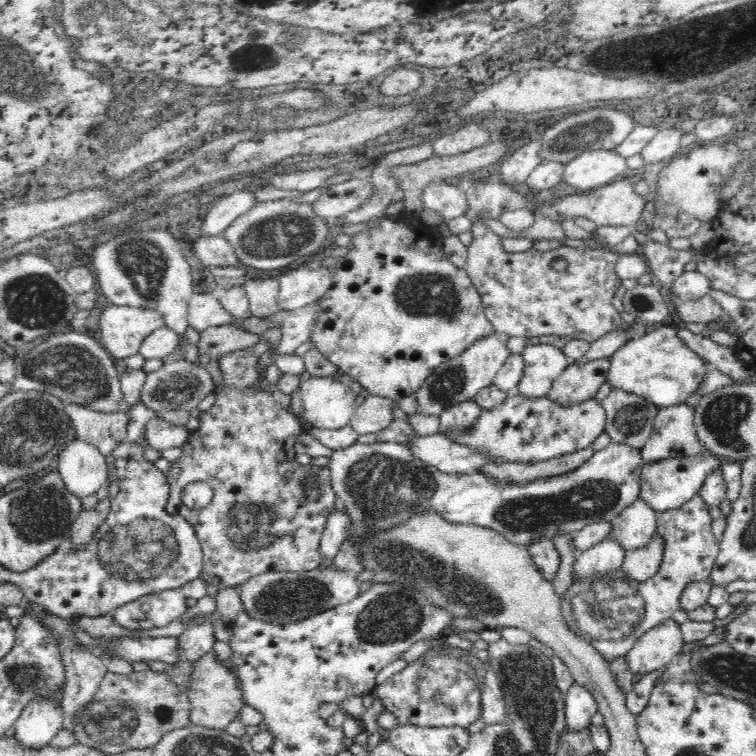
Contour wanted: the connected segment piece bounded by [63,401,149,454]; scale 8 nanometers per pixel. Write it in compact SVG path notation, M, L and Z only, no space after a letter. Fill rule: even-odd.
M66 401L63 403L72 422L72 435L94 444L102 454L110 454L120 443L139 442L149 417L149 413L141 406L132 408L128 412L103 413L80 404L72 404Z

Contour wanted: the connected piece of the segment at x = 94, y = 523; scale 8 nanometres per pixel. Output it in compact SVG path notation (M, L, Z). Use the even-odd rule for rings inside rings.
M110 497L99 500L94 508L82 510L71 526L71 543L72 546L84 546L93 534L104 524L107 514L111 507Z

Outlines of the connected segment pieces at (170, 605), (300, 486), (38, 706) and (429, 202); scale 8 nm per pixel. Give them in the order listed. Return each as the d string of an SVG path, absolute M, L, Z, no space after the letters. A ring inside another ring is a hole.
M178 588L141 596L114 611L114 622L128 630L160 628L170 624L188 608L187 596Z
M242 349L236 350L236 352L230 352L230 354L224 354L221 356L218 361L220 370L222 371L222 383L219 386L219 389L215 392L216 398L213 406L202 412L199 416L199 427L189 432L188 440L181 446L181 455L178 457L178 460L175 460L165 475L168 478L168 485L170 485L170 493L167 502L167 508L170 512L176 512L183 516L191 525L193 530L198 537L198 540L201 542L203 550L203 572L201 578L206 577L208 584L212 582L212 578L216 576L221 587L234 587L244 584L246 580L262 574L263 572L268 571L288 571L288 572L298 572L298 571L307 571L315 569L320 566L324 557L320 555L320 540L321 534L323 533L328 515L336 507L338 503L338 495L334 494L332 489L332 480L330 477L329 467L316 467L316 465L302 465L296 461L294 446L297 439L297 436L308 430L304 429L304 419L294 415L288 408L281 408L278 406L274 398L272 397L272 389L266 382L266 373L262 369L262 366L258 363L258 358L251 354L251 350ZM306 478L313 478L317 484L319 484L320 498L317 501L312 501L309 498L306 498L305 491L306 485L304 485L304 480ZM195 482L205 482L210 485L210 488L213 492L213 497L209 505L200 508L192 509L186 507L180 499L180 493L184 490L185 486L190 483Z
M40 698L32 700L14 724L14 738L25 748L40 750L63 730L63 709L59 702Z
M432 181L425 184L422 203L426 209L435 211L443 221L465 216L469 208L466 192L450 181Z

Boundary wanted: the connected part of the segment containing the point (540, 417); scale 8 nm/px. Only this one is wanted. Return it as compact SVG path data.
M509 393L506 400L496 408L484 410L475 423L461 433L452 431L447 437L465 444L480 454L504 463L538 463L567 455L591 446L605 432L605 408L594 397L564 407L548 395L524 397L520 393Z

